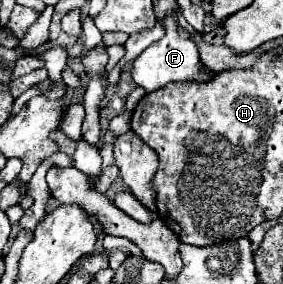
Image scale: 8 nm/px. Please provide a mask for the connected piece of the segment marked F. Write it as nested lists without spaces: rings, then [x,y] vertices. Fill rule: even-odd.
[[[165,16],[163,18],[163,26],[167,30],[167,34],[151,44],[147,50],[143,50],[143,54],[139,54],[133,62],[133,80],[137,86],[145,88],[147,92],[155,92],[159,88],[163,88],[167,82],[209,82],[215,74],[213,72],[207,72],[203,68],[203,62],[199,58],[199,52],[197,52],[197,46],[189,40],[189,38],[183,38],[177,34],[177,22],[173,16]]]

